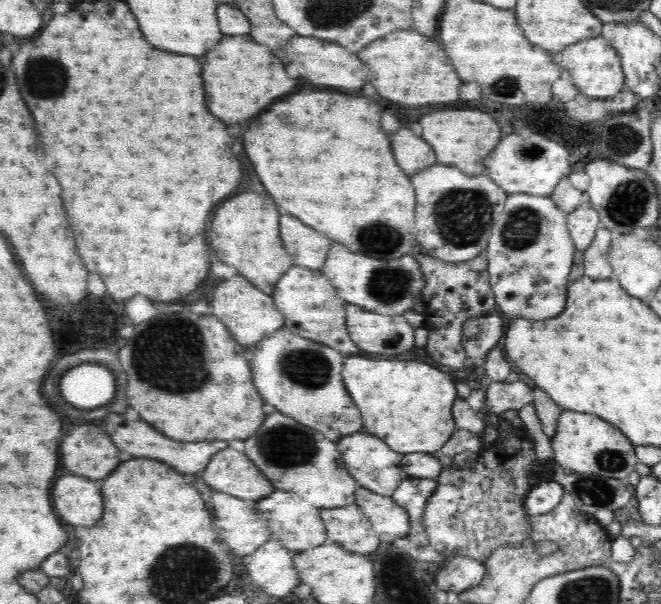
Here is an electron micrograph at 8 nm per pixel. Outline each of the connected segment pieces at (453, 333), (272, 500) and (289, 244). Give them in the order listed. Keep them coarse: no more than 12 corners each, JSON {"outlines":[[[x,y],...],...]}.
{"outlines":[[[418,244],[425,350],[461,369],[464,321],[496,308],[487,255],[451,263]],[[275,489],[256,501],[270,538],[293,553],[329,542],[320,510]],[[282,212],[279,235],[293,264],[322,268],[333,243]]]}

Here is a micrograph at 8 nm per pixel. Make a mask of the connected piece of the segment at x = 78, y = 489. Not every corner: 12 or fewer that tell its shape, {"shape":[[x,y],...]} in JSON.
{"shape":[[60,476],[52,486],[56,514],[72,526],[102,516],[98,481]]}

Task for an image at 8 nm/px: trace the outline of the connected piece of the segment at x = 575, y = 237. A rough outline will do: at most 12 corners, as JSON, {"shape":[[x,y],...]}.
{"shape":[[585,199],[566,218],[575,249],[588,249],[599,213]]}

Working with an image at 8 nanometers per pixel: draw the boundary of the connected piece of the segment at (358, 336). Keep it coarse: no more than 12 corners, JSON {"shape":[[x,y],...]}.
{"shape":[[345,304],[347,331],[370,357],[413,351],[402,315]]}

